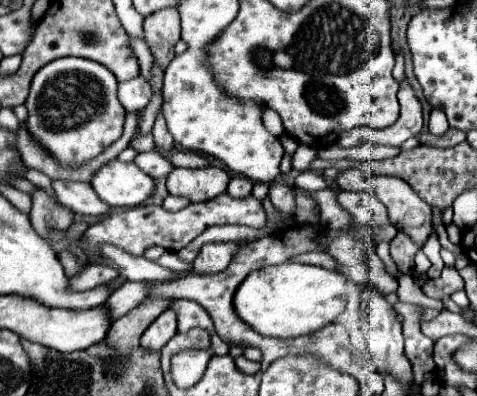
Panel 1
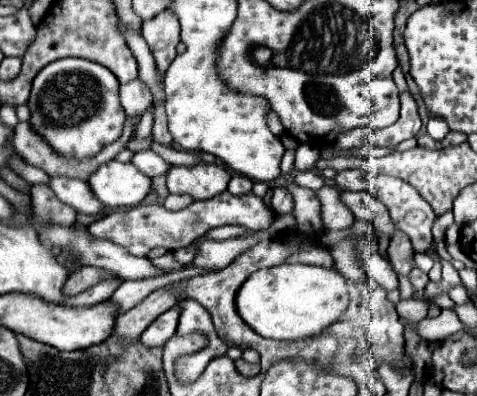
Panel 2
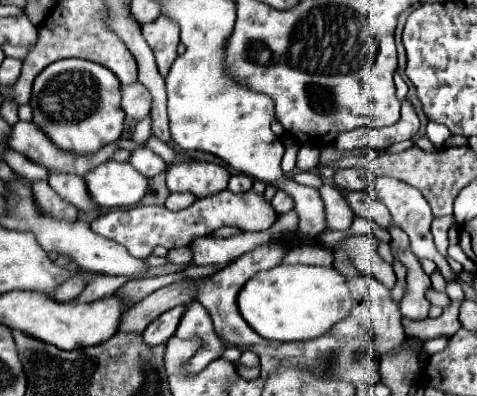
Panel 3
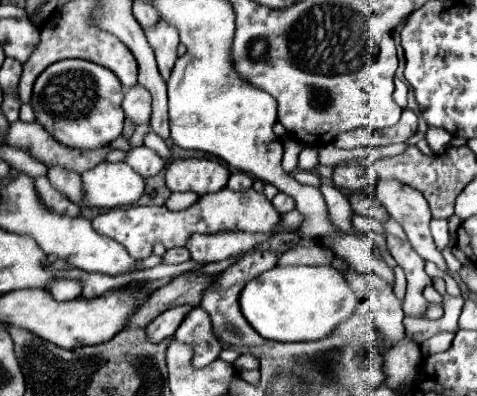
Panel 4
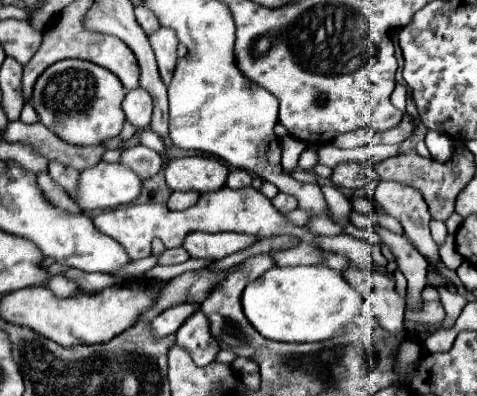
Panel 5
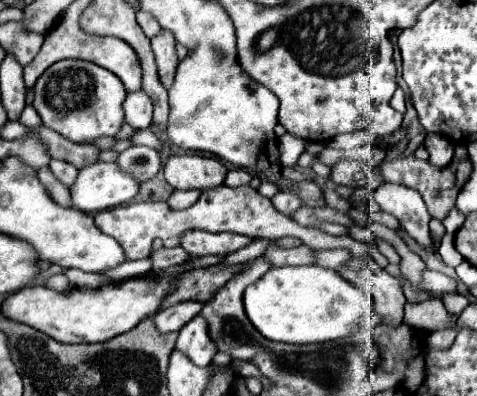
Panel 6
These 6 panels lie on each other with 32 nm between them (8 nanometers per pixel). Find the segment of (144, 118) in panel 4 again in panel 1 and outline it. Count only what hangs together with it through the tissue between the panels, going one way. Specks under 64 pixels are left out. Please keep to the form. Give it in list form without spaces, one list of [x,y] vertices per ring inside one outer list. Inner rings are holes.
[[[140,74],[132,80],[118,84],[118,98],[120,98],[122,106],[126,108],[126,112],[142,112],[150,100],[150,96],[152,96],[150,84]]]

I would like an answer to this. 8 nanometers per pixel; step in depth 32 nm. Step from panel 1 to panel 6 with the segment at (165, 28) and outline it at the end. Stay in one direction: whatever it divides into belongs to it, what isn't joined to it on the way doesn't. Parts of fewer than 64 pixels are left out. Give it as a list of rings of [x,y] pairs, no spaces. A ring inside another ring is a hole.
[[[162,30],[158,36],[154,36],[152,40],[152,50],[156,56],[156,64],[158,64],[158,74],[160,74],[160,82],[170,88],[172,80],[174,80],[174,72],[178,66],[178,58],[176,58],[176,38],[170,30]]]

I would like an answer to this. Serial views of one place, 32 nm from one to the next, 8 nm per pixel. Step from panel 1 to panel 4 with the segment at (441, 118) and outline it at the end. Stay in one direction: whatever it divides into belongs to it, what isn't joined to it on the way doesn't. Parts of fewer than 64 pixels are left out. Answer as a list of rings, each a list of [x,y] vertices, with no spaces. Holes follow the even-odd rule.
[[[428,126],[428,132],[426,132],[426,140],[432,148],[434,154],[440,154],[440,152],[446,152],[450,148],[450,138],[452,134],[446,132],[446,128],[434,128],[434,126]]]

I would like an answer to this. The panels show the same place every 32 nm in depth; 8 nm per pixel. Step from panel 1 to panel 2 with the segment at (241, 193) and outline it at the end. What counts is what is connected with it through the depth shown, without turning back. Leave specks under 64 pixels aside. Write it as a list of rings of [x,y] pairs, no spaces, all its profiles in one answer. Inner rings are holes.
[[[232,176],[230,184],[228,184],[228,192],[234,196],[244,196],[250,194],[252,190],[252,180],[248,180],[246,176]]]

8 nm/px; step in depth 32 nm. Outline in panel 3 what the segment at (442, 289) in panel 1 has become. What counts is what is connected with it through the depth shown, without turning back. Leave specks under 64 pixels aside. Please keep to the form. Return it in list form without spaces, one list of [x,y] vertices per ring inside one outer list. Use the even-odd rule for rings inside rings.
[[[384,178],[382,186],[378,186],[378,188],[374,188],[374,190],[376,190],[376,198],[390,210],[390,216],[392,216],[394,224],[396,224],[398,228],[402,228],[402,230],[410,236],[412,252],[414,252],[416,256],[420,256],[420,258],[430,258],[430,260],[434,260],[434,262],[438,264],[438,268],[440,268],[440,272],[442,272],[446,284],[448,284],[448,282],[456,282],[456,280],[458,280],[458,274],[450,268],[448,260],[444,260],[444,256],[438,254],[434,242],[432,242],[430,224],[432,224],[432,220],[434,220],[434,214],[432,214],[430,206],[426,204],[424,196],[422,196],[416,188],[412,188],[410,184],[404,184],[402,180],[396,180],[396,178]]]

